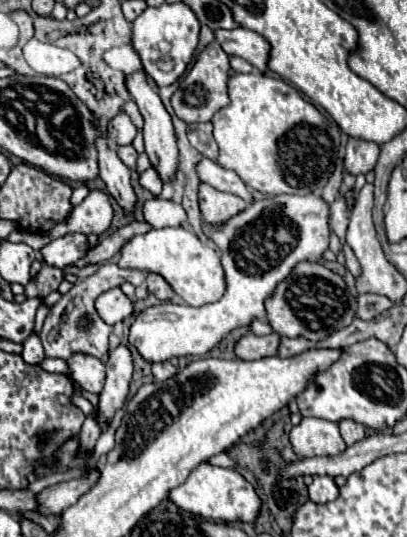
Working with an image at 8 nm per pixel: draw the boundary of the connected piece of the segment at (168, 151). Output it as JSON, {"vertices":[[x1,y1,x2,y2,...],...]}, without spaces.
{"vertices":[[135,70,131,74,125,76,125,86,127,86,127,92,131,94,131,98,135,100,141,116,143,116,143,134,145,134,145,152,149,154,149,160,151,164,157,168,157,172,161,174,163,182,175,178,175,172,177,172,177,162,179,162,179,150,177,150,177,138,175,138,175,132,173,132,173,124,171,124,171,116,169,112,165,110,157,90,153,86,149,86,147,78,145,78,145,72,143,70]]}

